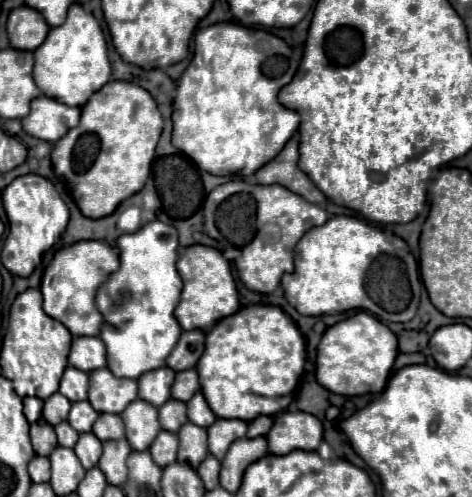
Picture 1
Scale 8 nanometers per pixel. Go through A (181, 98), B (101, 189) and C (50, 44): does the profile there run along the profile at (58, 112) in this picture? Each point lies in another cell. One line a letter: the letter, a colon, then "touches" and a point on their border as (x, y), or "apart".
A: apart
B: touches (70, 129)
C: touches (60, 101)

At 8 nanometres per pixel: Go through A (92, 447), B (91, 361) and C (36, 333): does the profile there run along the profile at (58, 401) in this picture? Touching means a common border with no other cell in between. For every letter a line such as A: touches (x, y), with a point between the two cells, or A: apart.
A: apart
B: apart
C: touches (50, 395)

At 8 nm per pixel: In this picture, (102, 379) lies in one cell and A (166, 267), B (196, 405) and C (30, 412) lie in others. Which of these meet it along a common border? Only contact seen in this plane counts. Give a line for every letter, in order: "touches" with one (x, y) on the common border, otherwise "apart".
A: touches (119, 377)
B: apart
C: apart

